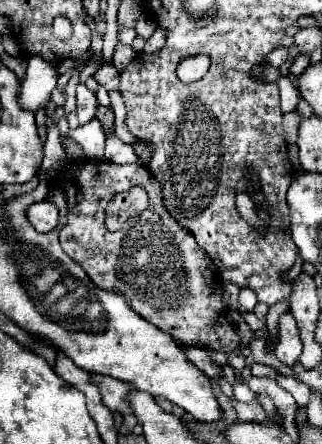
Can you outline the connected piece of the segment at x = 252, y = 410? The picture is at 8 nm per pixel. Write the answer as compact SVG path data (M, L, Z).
M233 401L235 405L235 411L237 411L237 417L239 421L249 421L249 423L265 423L269 419L275 419L279 425L283 425L283 415L277 413L275 417L267 415L263 411L263 407L257 403L257 401L251 401L251 403L239 403L239 401Z

